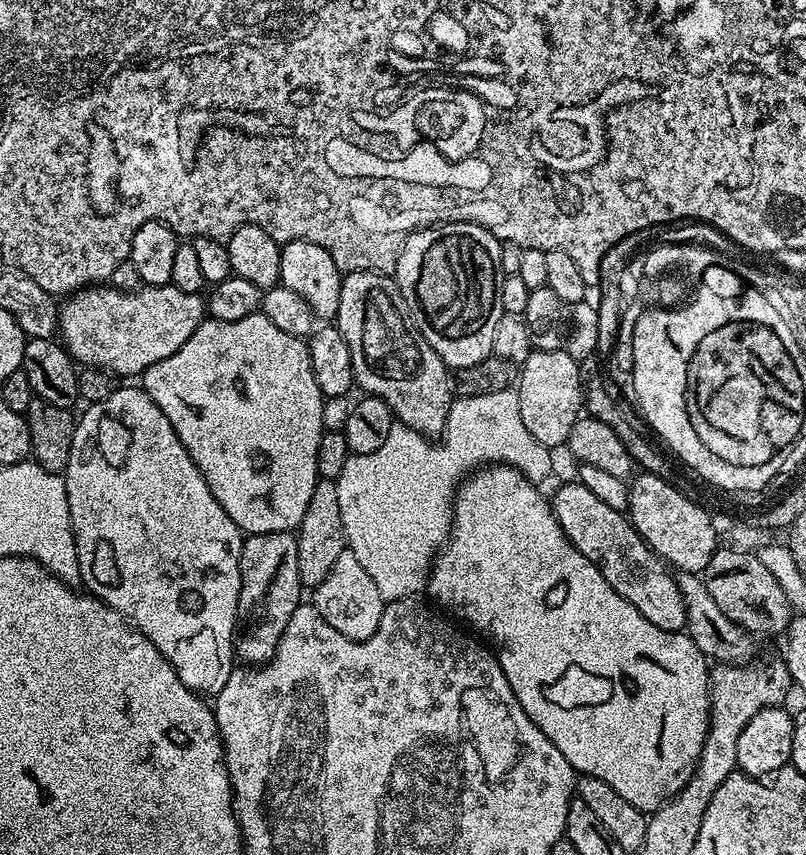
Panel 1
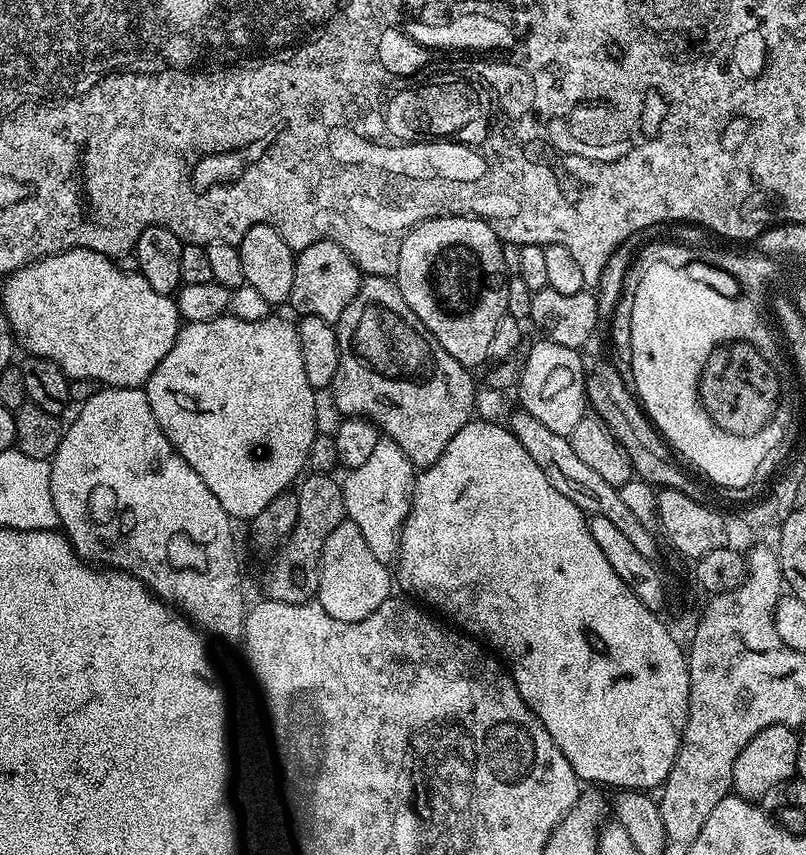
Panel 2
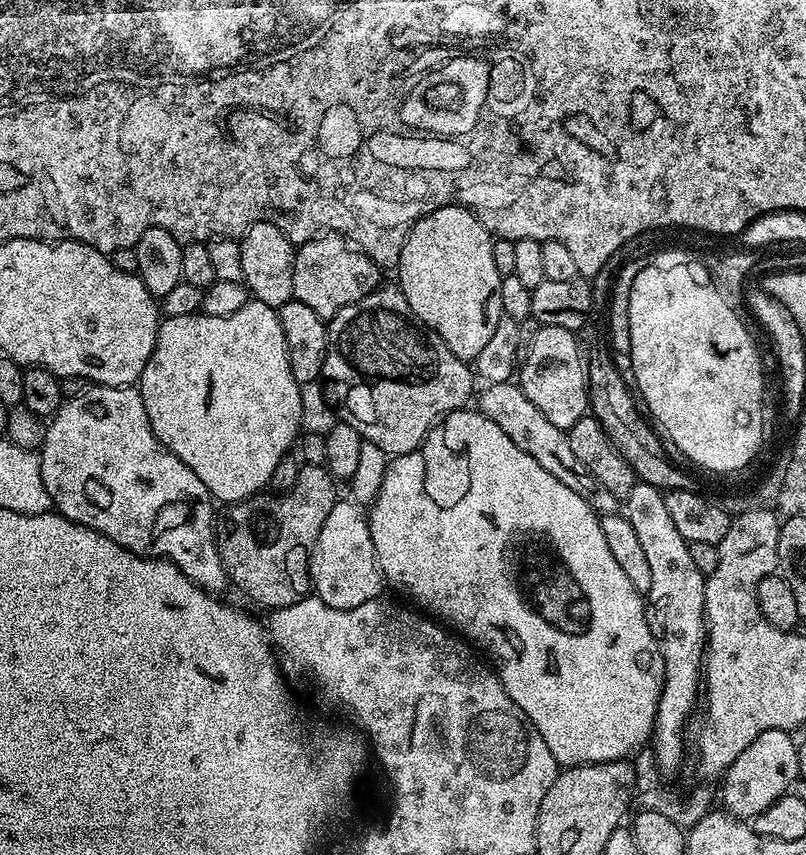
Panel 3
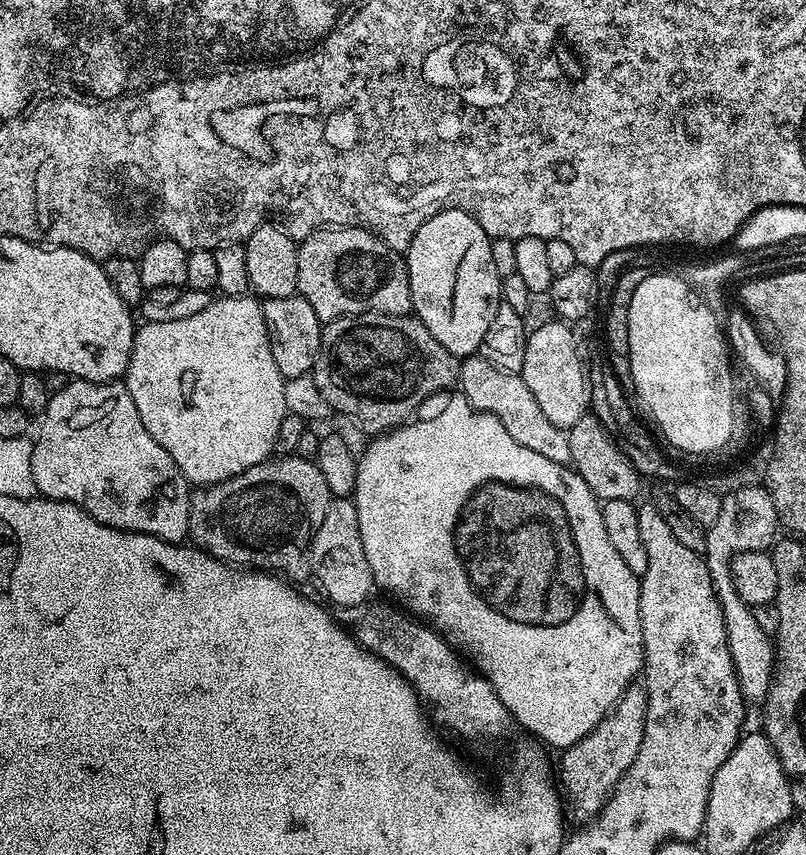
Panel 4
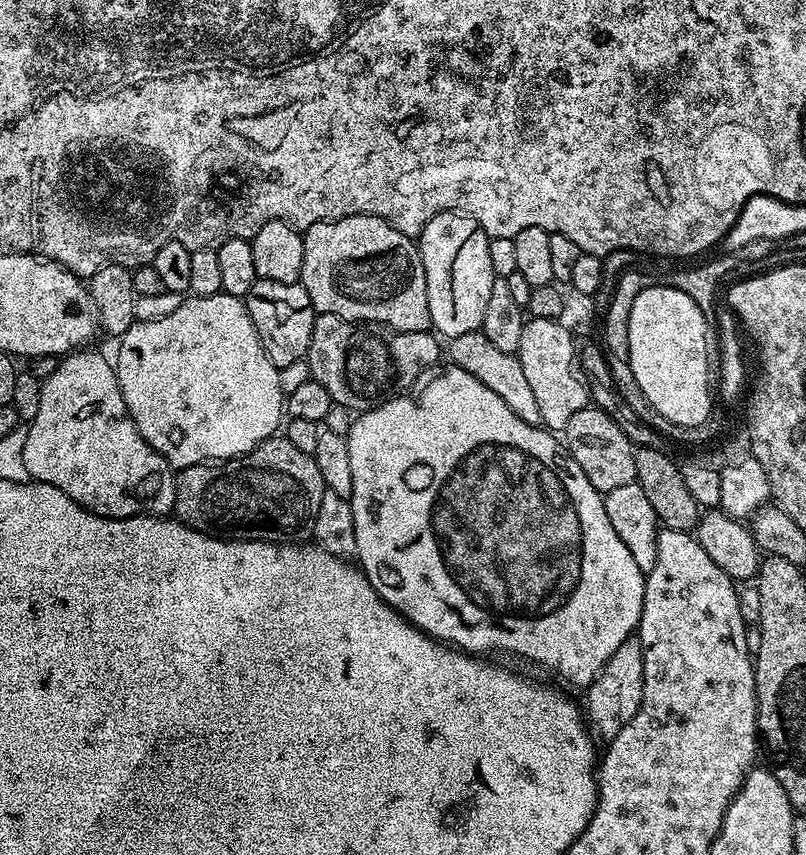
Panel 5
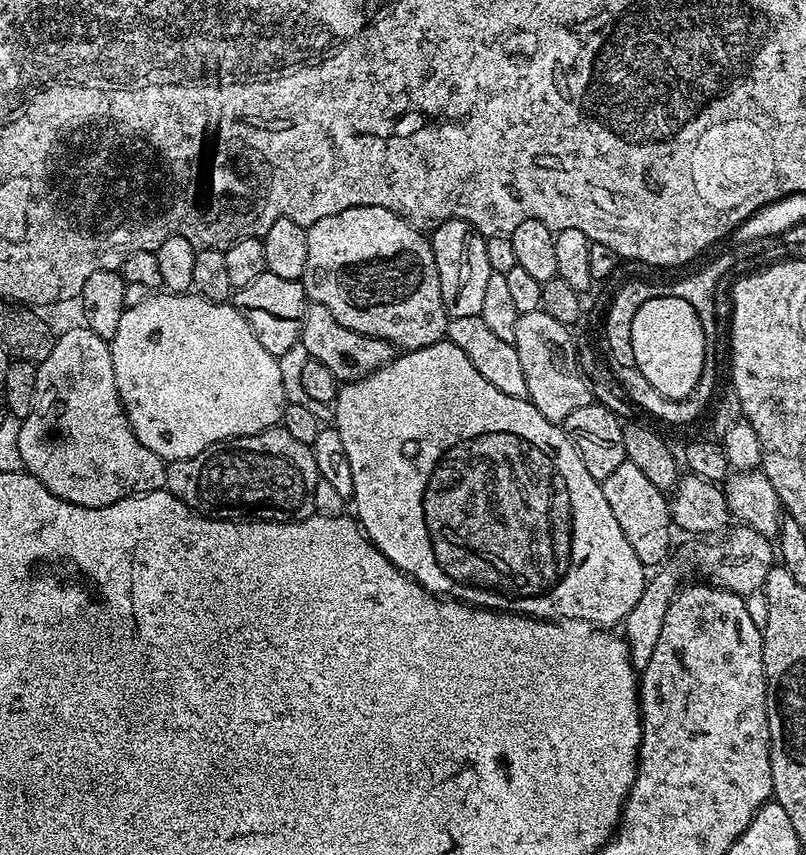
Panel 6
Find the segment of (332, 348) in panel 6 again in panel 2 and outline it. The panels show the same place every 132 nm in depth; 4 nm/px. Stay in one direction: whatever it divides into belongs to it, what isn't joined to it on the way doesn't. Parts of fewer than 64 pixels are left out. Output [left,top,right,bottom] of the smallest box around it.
[331,275,478,470]

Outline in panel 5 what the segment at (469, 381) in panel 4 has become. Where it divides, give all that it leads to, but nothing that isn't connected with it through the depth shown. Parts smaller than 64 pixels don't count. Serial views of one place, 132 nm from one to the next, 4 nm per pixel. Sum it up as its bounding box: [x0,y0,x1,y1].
[446,330,540,424]

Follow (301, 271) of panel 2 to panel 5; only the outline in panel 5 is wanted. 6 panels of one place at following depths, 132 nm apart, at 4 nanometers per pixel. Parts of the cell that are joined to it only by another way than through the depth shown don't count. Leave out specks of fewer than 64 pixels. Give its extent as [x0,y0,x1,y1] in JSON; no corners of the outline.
[300,216,432,332]

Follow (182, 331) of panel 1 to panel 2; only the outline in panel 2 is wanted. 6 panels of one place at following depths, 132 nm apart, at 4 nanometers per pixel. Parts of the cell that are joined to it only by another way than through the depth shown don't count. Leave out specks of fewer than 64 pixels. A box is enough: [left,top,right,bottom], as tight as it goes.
[3,248,182,388]

